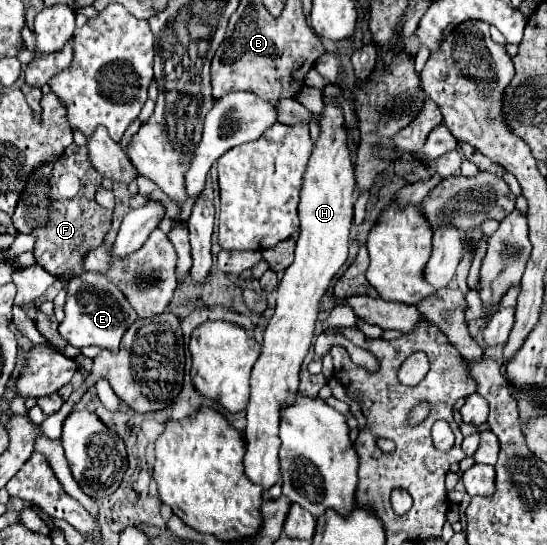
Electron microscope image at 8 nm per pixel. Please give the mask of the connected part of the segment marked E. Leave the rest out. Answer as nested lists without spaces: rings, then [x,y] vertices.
[[[84,271],[82,275],[68,279],[68,297],[64,303],[64,321],[58,327],[58,333],[72,345],[72,347],[88,347],[96,345],[102,349],[116,351],[124,331],[138,319],[136,311],[128,305],[128,299],[120,289],[108,281],[102,273]]]

